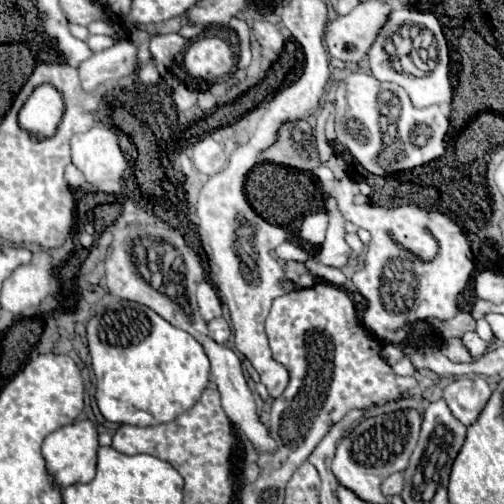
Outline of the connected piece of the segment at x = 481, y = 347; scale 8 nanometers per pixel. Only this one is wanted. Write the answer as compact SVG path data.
M466 332L462 336L462 344L468 348L468 352L472 354L472 358L480 358L490 348L490 344L484 342L476 332Z

